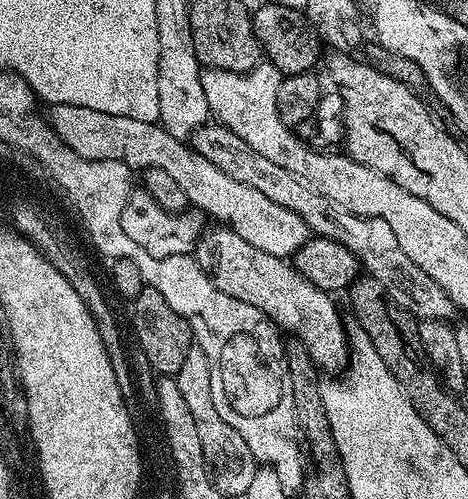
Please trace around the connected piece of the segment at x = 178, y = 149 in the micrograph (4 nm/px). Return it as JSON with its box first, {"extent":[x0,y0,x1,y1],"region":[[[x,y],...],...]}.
{"extent":[50,104,309,258],"region":[[[56,104],[50,111],[51,129],[79,156],[84,156],[86,160],[119,160],[132,170],[160,167],[173,178],[178,191],[187,196],[188,205],[194,206],[210,219],[212,216],[220,220],[220,225],[229,226],[259,250],[291,258],[309,239],[307,224],[297,218],[293,210],[285,210],[285,206],[277,206],[277,202],[265,198],[261,190],[253,190],[253,186],[245,186],[245,182],[229,178],[225,170],[213,166],[213,162],[206,160],[194,147],[173,138],[173,134],[166,132],[158,122],[150,124],[141,122],[139,118],[121,118],[89,110],[85,106],[68,104]]]}

